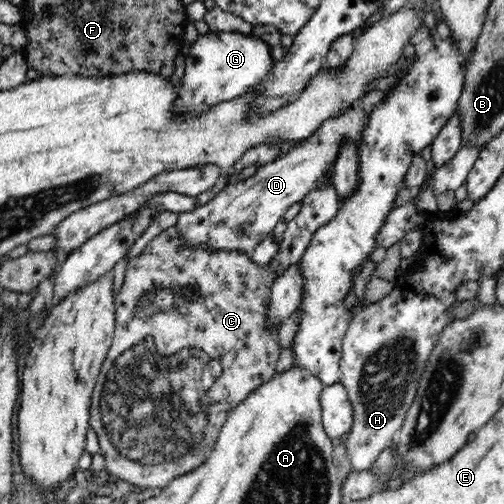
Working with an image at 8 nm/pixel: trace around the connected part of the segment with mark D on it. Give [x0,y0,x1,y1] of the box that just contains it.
[176,89,387,254]

